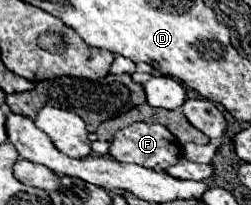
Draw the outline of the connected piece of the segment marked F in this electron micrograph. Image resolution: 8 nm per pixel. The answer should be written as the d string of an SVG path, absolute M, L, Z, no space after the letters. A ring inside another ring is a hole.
M132 123L114 135L110 155L120 163L136 163L154 171L164 171L180 159L180 145L174 135L170 135L170 131L158 123Z

